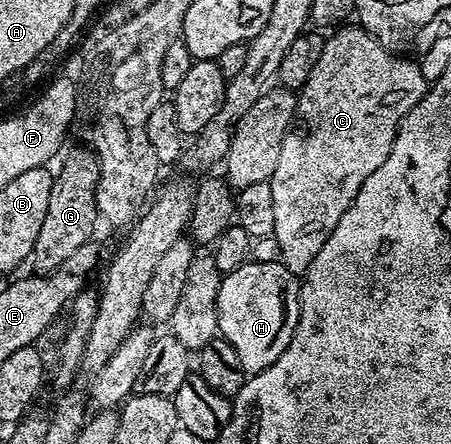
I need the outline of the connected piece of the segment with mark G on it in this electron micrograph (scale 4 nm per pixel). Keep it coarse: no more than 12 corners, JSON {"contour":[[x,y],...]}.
{"contour":[[96,155],[57,172],[30,265],[50,274],[98,222]]}

